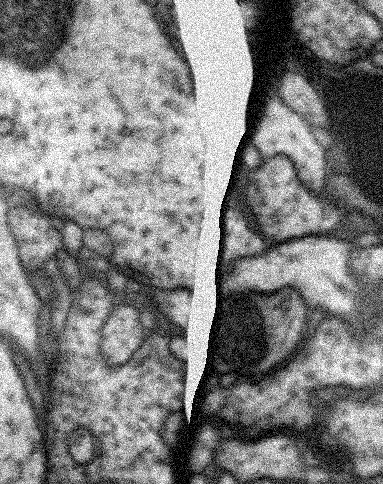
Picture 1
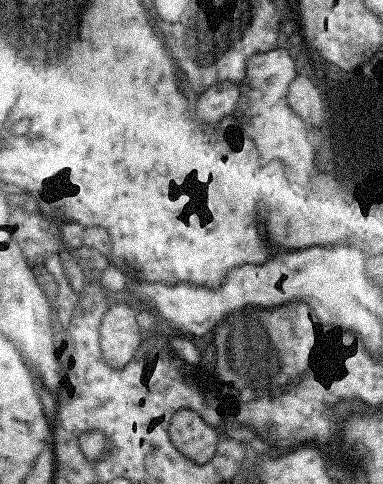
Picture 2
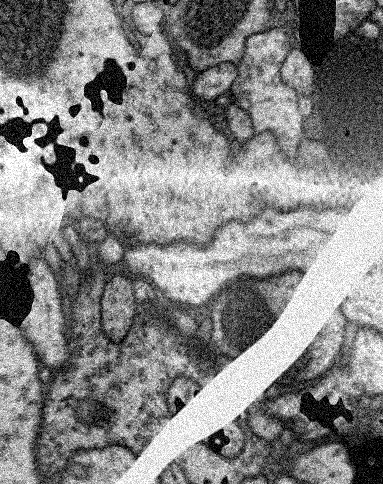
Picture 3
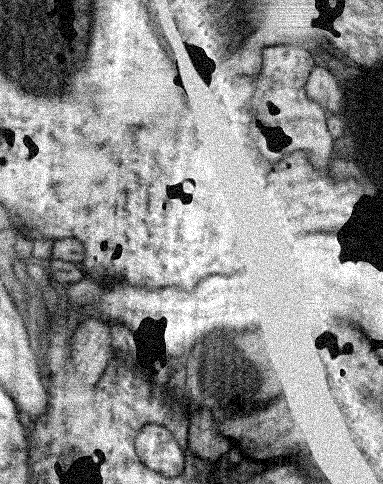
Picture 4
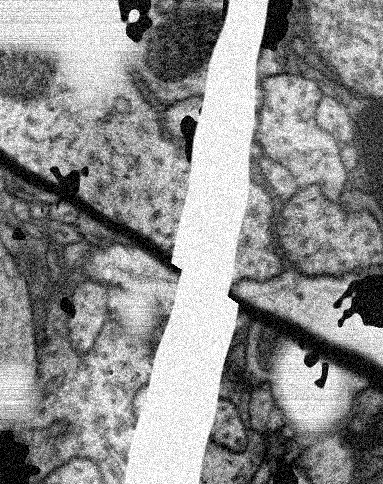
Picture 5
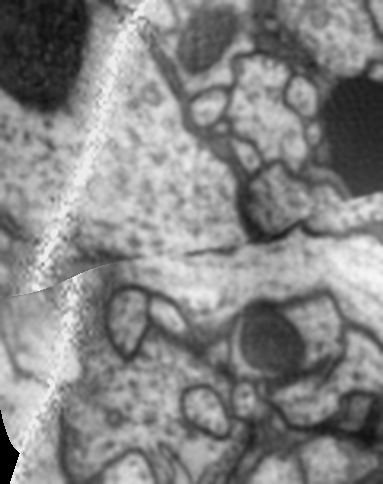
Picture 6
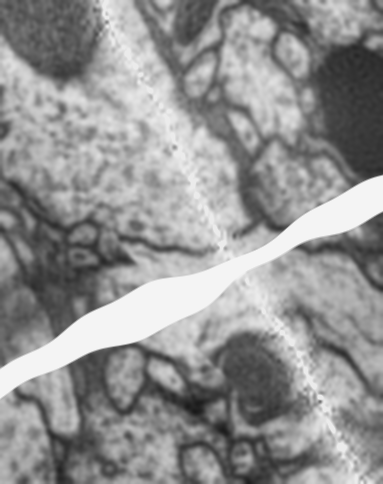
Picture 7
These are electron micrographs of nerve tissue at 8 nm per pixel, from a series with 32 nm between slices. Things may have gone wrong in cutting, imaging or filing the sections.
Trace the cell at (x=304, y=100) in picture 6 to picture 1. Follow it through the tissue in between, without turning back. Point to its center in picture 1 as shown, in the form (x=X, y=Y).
(x=300, y=95)

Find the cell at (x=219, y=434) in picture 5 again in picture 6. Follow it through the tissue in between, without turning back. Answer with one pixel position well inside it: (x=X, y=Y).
(x=203, y=408)

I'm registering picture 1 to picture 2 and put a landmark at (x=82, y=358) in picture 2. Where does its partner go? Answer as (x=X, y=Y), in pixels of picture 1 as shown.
(x=77, y=358)

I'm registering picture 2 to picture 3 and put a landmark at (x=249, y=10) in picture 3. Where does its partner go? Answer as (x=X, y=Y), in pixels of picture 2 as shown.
(x=248, y=30)

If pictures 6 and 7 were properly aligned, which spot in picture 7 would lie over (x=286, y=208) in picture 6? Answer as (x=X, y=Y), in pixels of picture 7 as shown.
(x=286, y=189)

